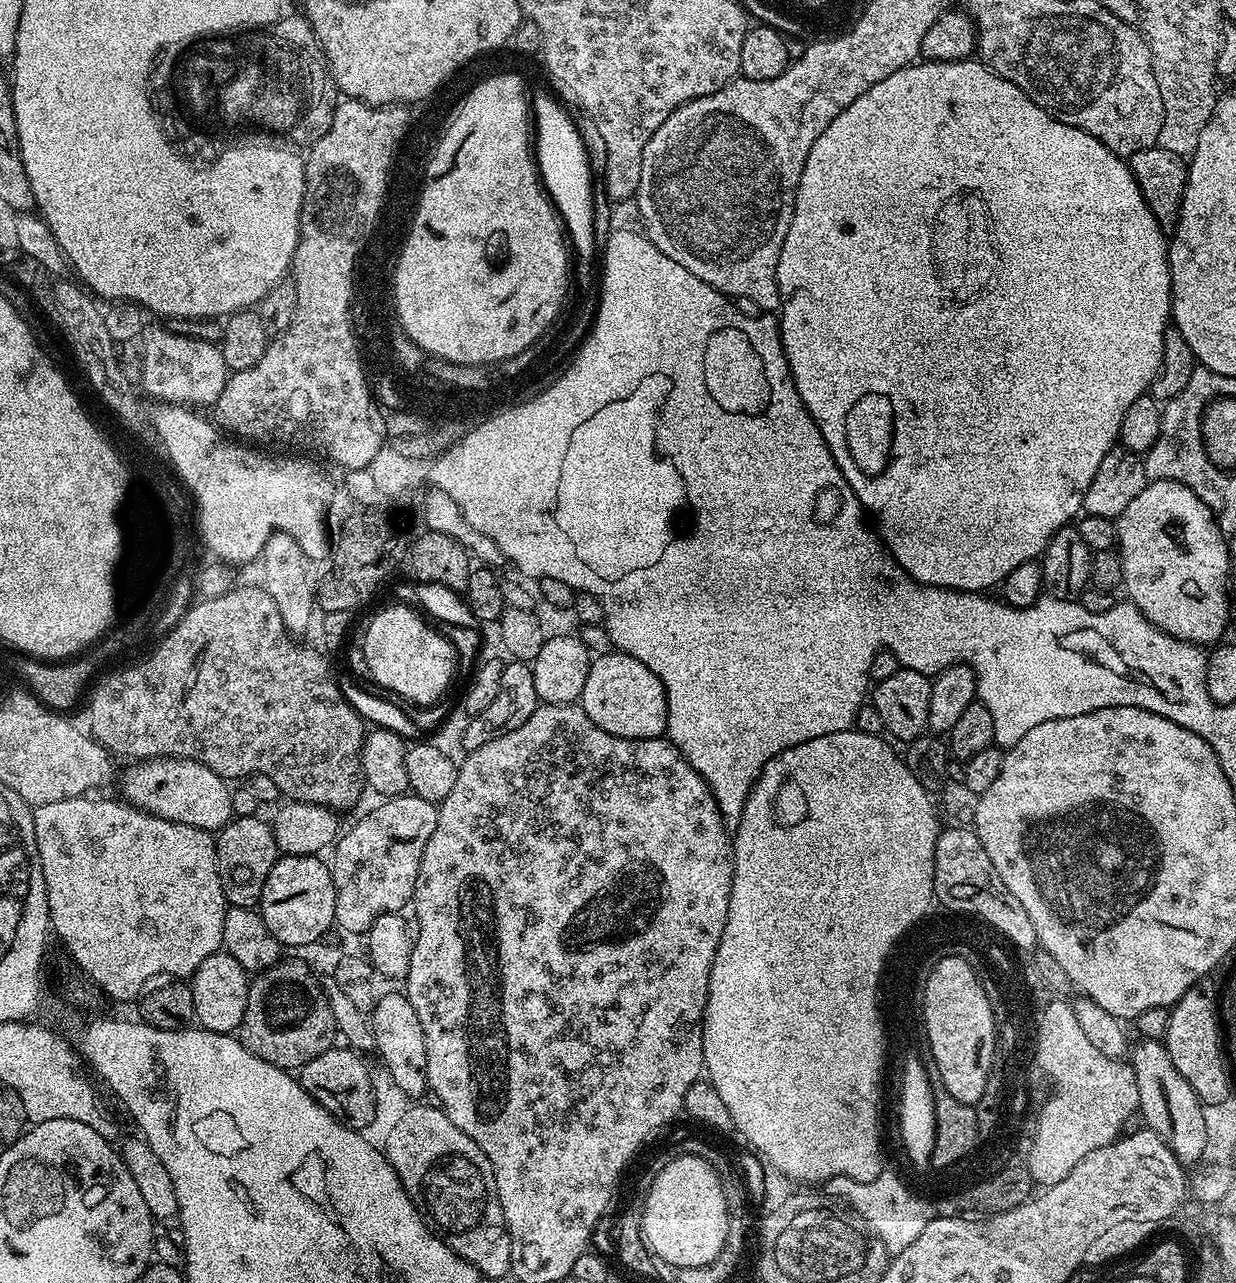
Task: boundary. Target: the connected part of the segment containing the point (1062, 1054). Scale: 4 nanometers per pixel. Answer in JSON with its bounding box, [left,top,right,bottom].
[1028,998,1140,1186]

